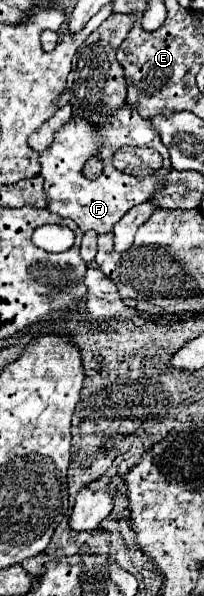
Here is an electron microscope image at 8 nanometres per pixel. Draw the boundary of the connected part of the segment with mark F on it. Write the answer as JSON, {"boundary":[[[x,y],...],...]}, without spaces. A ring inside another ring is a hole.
{"boundary":[[[124,104],[118,110],[110,112],[110,118],[104,126],[90,124],[90,122],[82,120],[78,114],[72,114],[72,118],[54,134],[52,146],[40,154],[40,166],[42,166],[40,176],[44,178],[44,194],[50,202],[48,210],[60,214],[62,218],[72,218],[82,232],[88,232],[88,230],[94,230],[98,234],[112,232],[114,224],[130,208],[152,198],[152,190],[156,190],[156,186],[160,186],[160,176],[156,176],[156,174],[132,178],[112,166],[112,156],[118,148],[122,148],[126,144],[138,146],[138,142],[142,142],[142,146],[150,146],[160,152],[162,166],[158,172],[168,174],[168,170],[172,168],[170,158],[168,158],[168,148],[162,144],[152,122],[144,120],[140,114],[136,114],[136,110],[132,110],[132,106]],[[92,156],[100,158],[100,162],[104,162],[104,170],[96,180],[86,180],[82,176],[82,168],[84,168],[84,162]]]}

